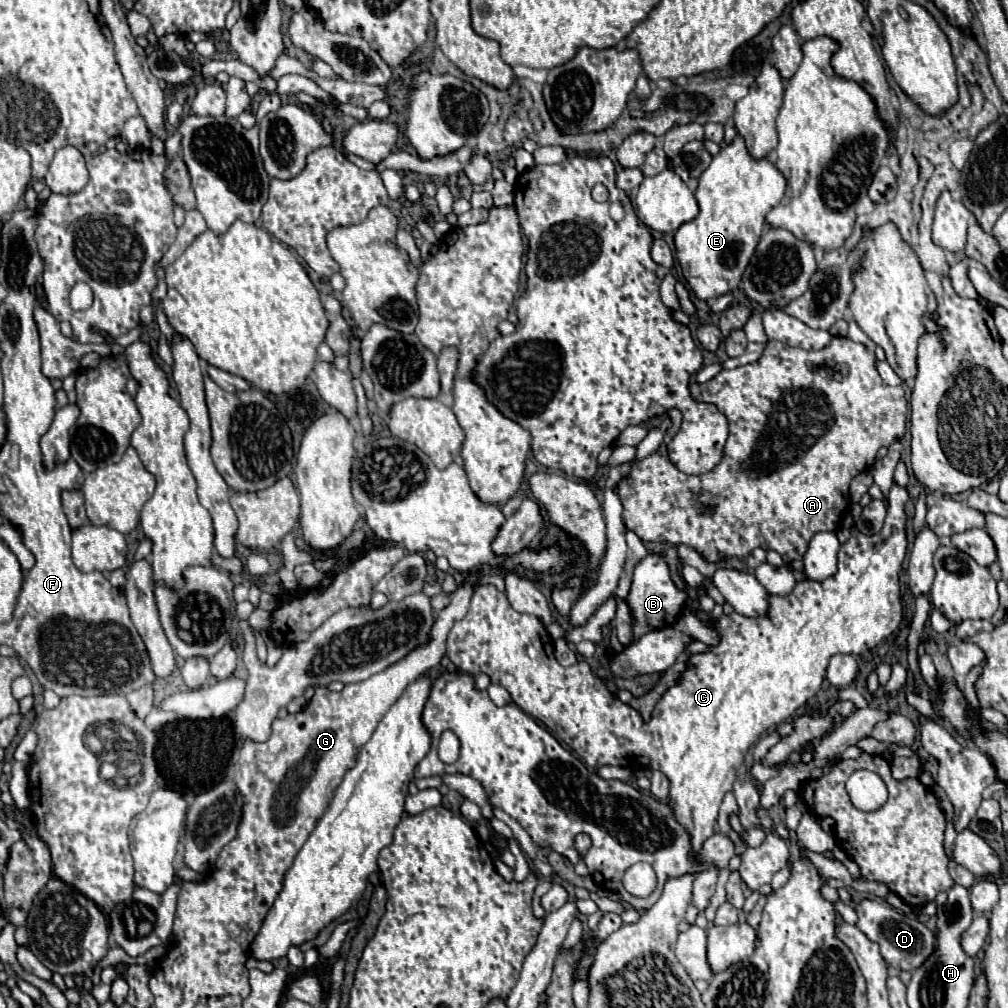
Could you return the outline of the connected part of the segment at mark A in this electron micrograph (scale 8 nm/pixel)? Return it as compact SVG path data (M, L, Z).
M834 337L832 343L820 351L804 351L798 347L790 347L782 341L768 341L762 357L750 365L744 367L736 367L732 371L720 371L714 379L710 379L704 385L692 383L690 385L690 395L696 401L702 403L712 403L718 407L718 411L722 415L726 415L728 419L728 427L730 427L730 435L726 439L724 445L724 457L722 461L708 473L704 475L686 475L682 471L678 471L666 453L666 441L660 445L660 449L644 459L634 459L632 461L632 469L628 475L624 475L618 483L618 497L624 505L622 511L622 521L626 525L626 529L634 531L642 541L658 541L658 543L670 543L670 545L688 545L692 549L696 549L704 561L708 563L718 563L722 559L730 559L730 557L738 557L744 559L748 557L754 549L772 549L776 553L780 553L780 557L784 559L784 563L790 563L794 559L802 559L810 539L820 533L820 531L836 531L850 507L850 499L848 499L848 485L850 481L872 467L876 453L882 445L892 445L896 441L900 441L904 437L906 431L906 413L908 413L908 401L904 397L904 389L902 387L890 387L886 385L878 371L876 371L876 355L862 343L854 343L852 339L846 337Z

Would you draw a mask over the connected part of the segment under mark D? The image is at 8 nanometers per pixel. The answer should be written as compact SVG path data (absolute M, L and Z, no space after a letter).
M872 897L872 899L862 899L860 903L856 903L856 915L858 915L858 921L856 921L856 927L870 939L870 941L876 941L878 947L880 947L880 953L884 957L884 961L888 965L894 965L894 967L900 967L902 971L912 971L916 967L920 967L930 955L932 955L932 949L936 945L936 935L926 927L922 925L920 921L916 919L910 919L902 913L898 913L892 905L888 905L882 897Z

